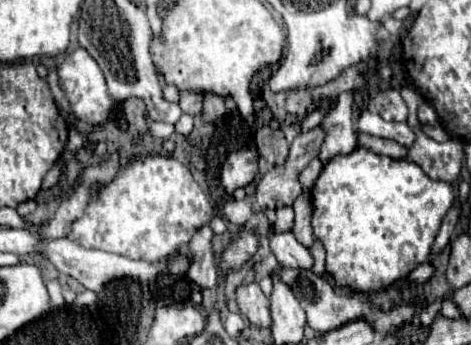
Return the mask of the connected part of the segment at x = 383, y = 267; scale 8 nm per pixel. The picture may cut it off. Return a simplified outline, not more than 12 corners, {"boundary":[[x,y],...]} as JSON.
{"boundary":[[357,147],[311,191],[337,287],[431,255],[453,189]]}

